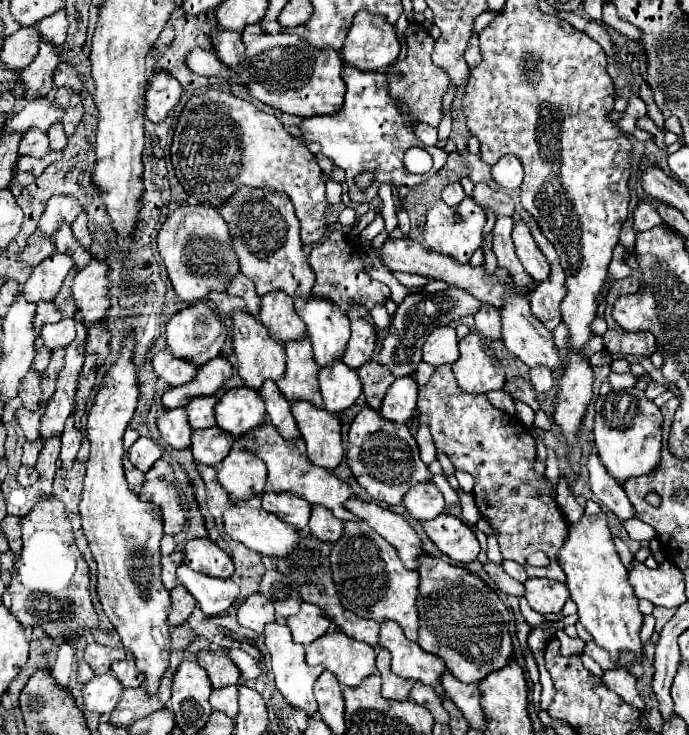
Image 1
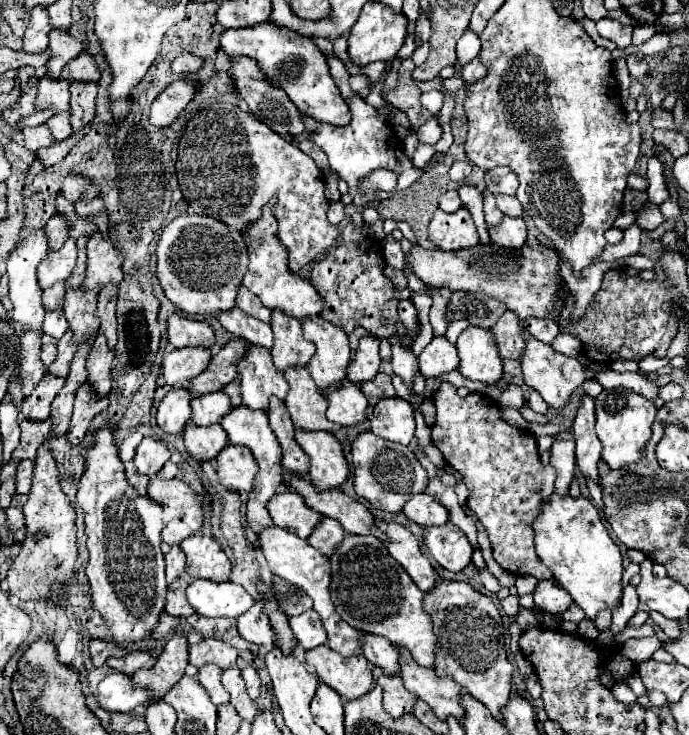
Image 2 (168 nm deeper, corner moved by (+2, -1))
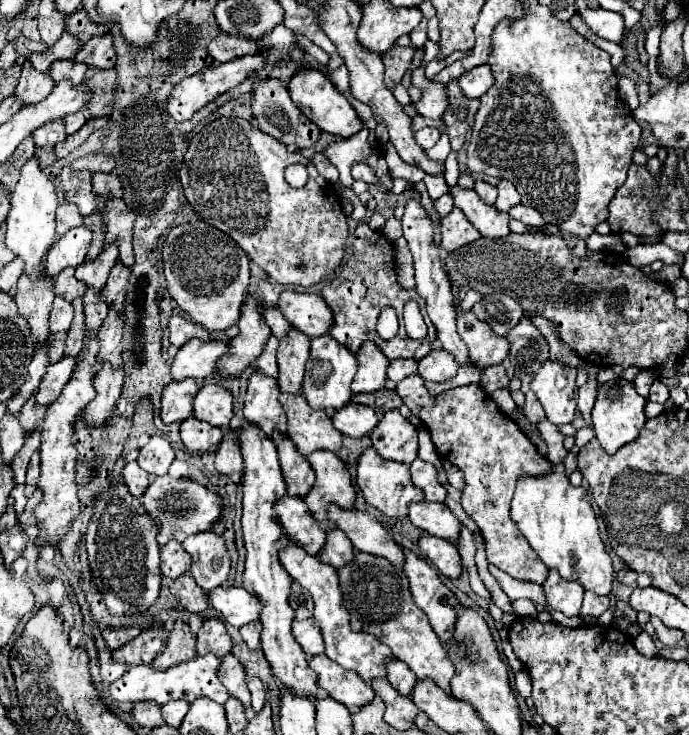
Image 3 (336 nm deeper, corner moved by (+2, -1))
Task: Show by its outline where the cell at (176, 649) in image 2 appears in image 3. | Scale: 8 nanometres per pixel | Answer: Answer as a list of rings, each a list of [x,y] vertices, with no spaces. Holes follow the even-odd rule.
[[[176,620],[170,636],[168,636],[168,642],[166,642],[166,650],[154,658],[152,662],[152,668],[156,670],[162,670],[162,668],[172,668],[180,662],[188,662],[196,656],[196,638],[194,634],[190,632],[190,626],[184,622],[184,620]]]

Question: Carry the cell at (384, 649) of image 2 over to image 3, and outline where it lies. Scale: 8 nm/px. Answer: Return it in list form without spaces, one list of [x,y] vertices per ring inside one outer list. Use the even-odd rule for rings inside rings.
[[[390,658],[388,664],[386,664],[386,676],[388,676],[388,682],[404,696],[410,696],[412,692],[412,686],[416,682],[416,676],[414,672],[408,668],[408,664],[400,662],[398,658]]]

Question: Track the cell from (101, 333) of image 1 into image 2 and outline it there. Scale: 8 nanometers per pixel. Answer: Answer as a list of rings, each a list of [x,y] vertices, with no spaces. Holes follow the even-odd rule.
[[[108,284],[98,294],[98,316],[102,320],[100,334],[108,338],[108,346],[116,346],[116,298],[118,298],[118,286]]]

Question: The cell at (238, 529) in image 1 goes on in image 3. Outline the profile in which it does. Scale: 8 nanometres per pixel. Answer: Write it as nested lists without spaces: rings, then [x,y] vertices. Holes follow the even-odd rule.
[[[288,544],[286,548],[282,548],[278,552],[278,558],[280,558],[282,568],[300,586],[308,588],[308,592],[314,596],[314,620],[320,626],[322,636],[324,636],[324,644],[326,644],[324,654],[330,660],[334,660],[336,664],[340,664],[342,668],[358,672],[366,682],[370,682],[372,678],[384,678],[386,676],[384,662],[388,658],[392,658],[392,652],[376,636],[364,634],[364,632],[352,632],[348,610],[342,606],[342,592],[340,592],[340,586],[338,586],[336,568],[320,562],[318,556],[312,556],[312,554],[304,552],[304,548],[296,546],[296,544]]]

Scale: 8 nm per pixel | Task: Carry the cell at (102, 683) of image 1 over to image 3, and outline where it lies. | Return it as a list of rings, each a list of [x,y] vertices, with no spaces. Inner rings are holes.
[[[214,654],[196,656],[194,660],[182,662],[168,670],[154,670],[152,666],[132,666],[126,670],[126,674],[122,678],[118,678],[116,682],[112,682],[108,686],[108,692],[110,692],[110,698],[116,702],[152,700],[156,704],[166,704],[170,700],[188,700],[190,702],[198,696],[208,696],[210,700],[224,704],[230,698],[230,694],[228,694],[228,690],[224,690],[222,682],[218,680],[218,668],[220,668],[220,660]]]

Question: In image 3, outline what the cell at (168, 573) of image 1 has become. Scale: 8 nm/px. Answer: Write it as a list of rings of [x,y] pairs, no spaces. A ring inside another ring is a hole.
[[[168,542],[166,546],[162,546],[160,550],[160,570],[166,578],[178,578],[182,574],[186,574],[190,570],[190,556],[184,552],[182,544],[180,542]]]

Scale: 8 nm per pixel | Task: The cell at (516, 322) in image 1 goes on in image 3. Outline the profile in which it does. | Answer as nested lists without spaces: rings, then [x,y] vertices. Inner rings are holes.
[[[548,360],[536,374],[532,374],[530,388],[542,402],[546,418],[552,424],[572,422],[576,414],[576,368],[568,368],[562,362]]]

